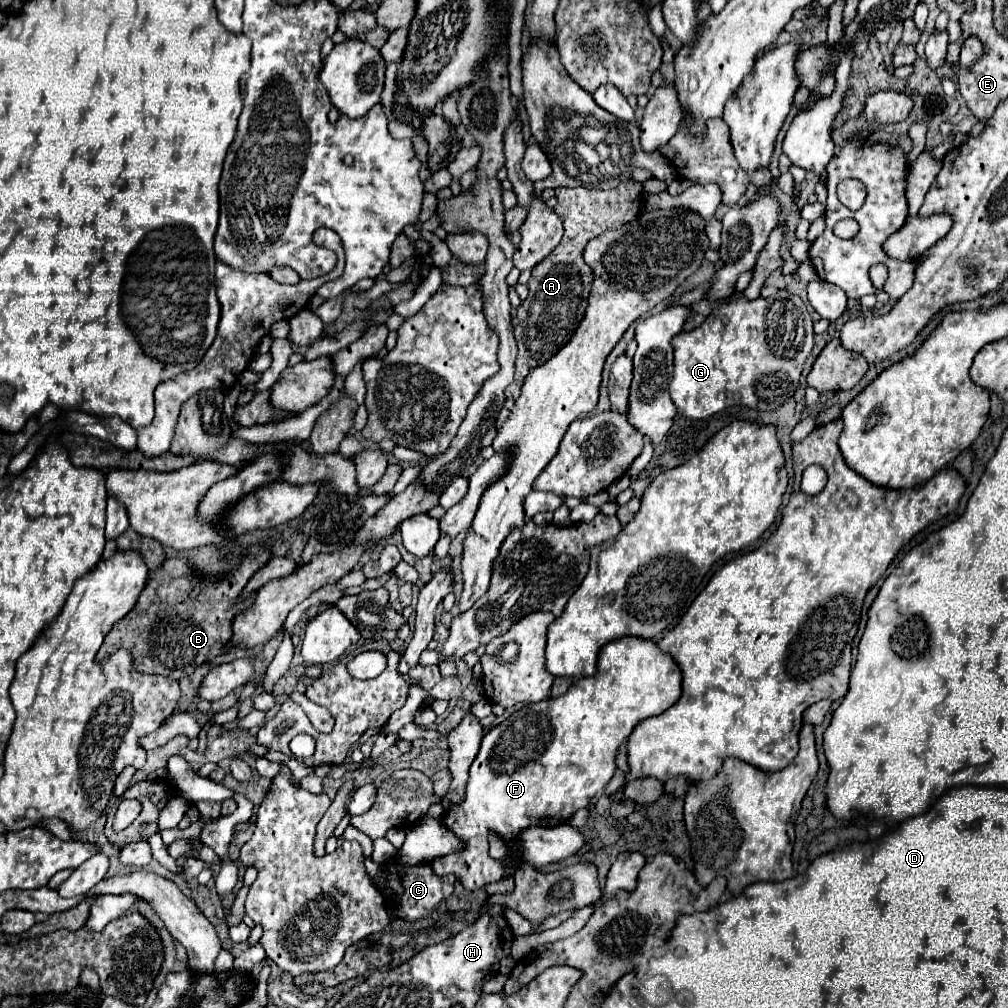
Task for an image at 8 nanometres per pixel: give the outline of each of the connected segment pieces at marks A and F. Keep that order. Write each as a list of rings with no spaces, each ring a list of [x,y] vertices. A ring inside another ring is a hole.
[[[625,181],[615,189],[587,189],[587,187],[557,187],[555,211],[561,215],[565,225],[565,235],[561,243],[547,255],[539,265],[533,267],[529,279],[529,297],[521,303],[513,317],[515,341],[517,341],[517,361],[515,361],[515,381],[507,387],[505,397],[517,399],[521,385],[533,367],[549,361],[575,333],[585,317],[587,299],[593,283],[593,271],[583,259],[583,251],[589,239],[605,233],[609,229],[619,229],[627,221],[633,221],[641,211],[641,183]]]
[[[631,637],[627,641],[605,645],[603,653],[599,653],[599,673],[595,673],[595,677],[583,677],[583,681],[575,681],[561,697],[525,705],[521,711],[515,711],[503,723],[491,727],[485,733],[479,755],[469,771],[465,797],[443,817],[443,825],[451,829],[465,843],[465,847],[457,853],[433,859],[433,871],[439,877],[453,873],[467,891],[477,891],[489,883],[501,881],[507,871],[505,861],[517,859],[519,855],[519,833],[527,827],[559,825],[559,821],[567,821],[579,809],[589,807],[591,799],[611,781],[617,769],[615,755],[623,739],[631,735],[639,721],[665,713],[679,697],[679,667],[669,655],[661,653],[653,641],[639,641],[637,637]],[[489,833],[495,833],[507,843],[509,851],[505,859],[497,861],[489,857]]]

